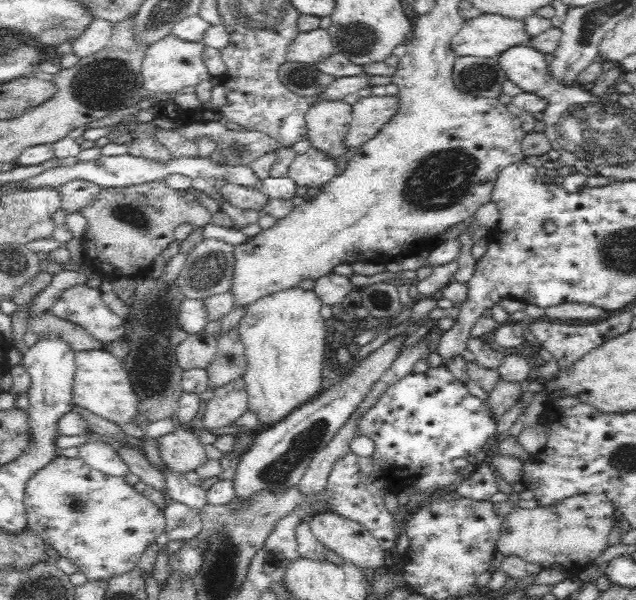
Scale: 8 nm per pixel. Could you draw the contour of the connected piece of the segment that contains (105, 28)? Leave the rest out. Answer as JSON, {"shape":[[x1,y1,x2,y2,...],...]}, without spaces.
{"shape":[[93,19,85,30,74,40,73,52,80,58,99,52,111,38,112,22,105,19]]}

